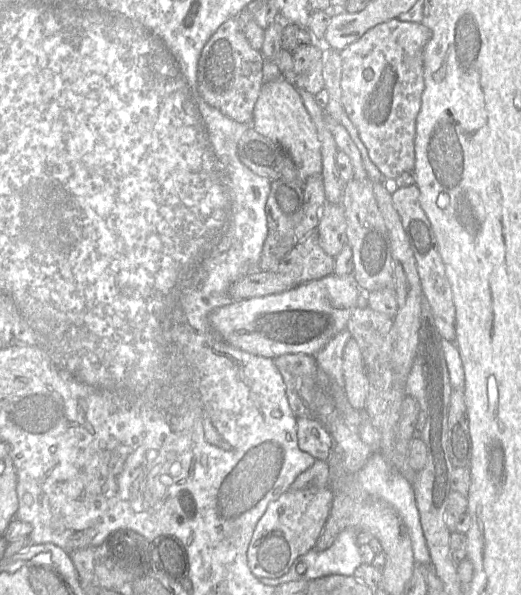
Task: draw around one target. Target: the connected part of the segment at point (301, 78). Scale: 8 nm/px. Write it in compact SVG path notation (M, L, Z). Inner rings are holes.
M323 44L301 47L293 52L295 87L315 95L325 88L322 75Z

